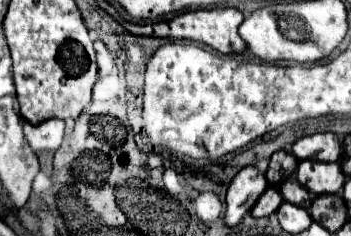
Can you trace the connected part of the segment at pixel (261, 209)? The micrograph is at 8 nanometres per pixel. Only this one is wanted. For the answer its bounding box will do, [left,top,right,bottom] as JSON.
[250,187,282,217]

